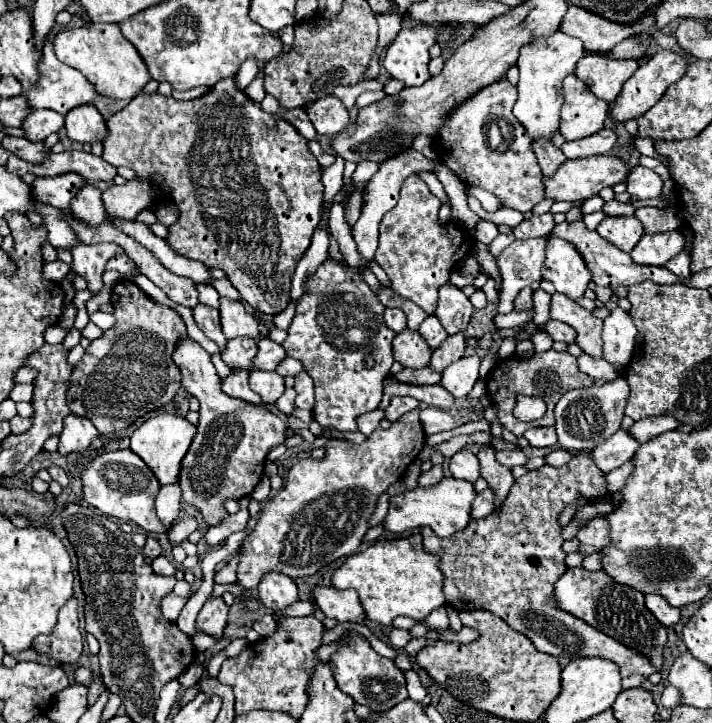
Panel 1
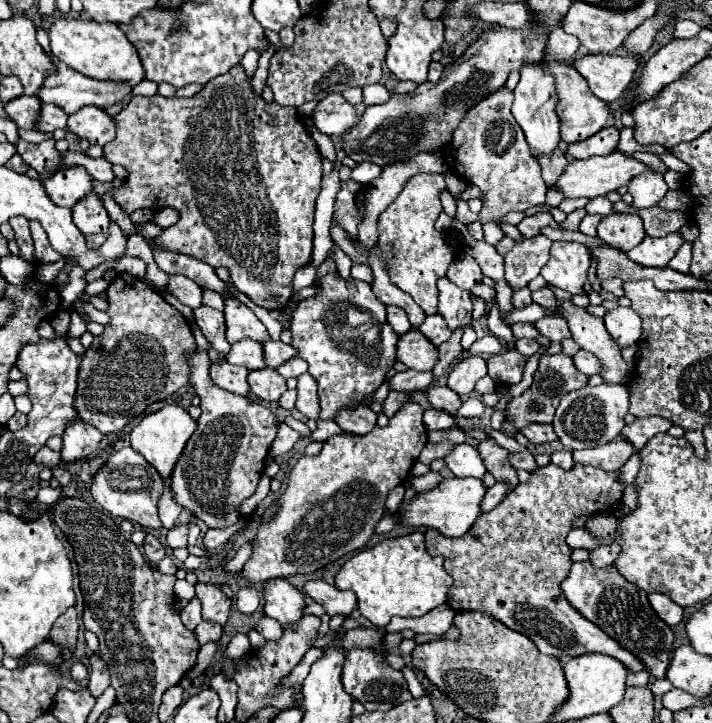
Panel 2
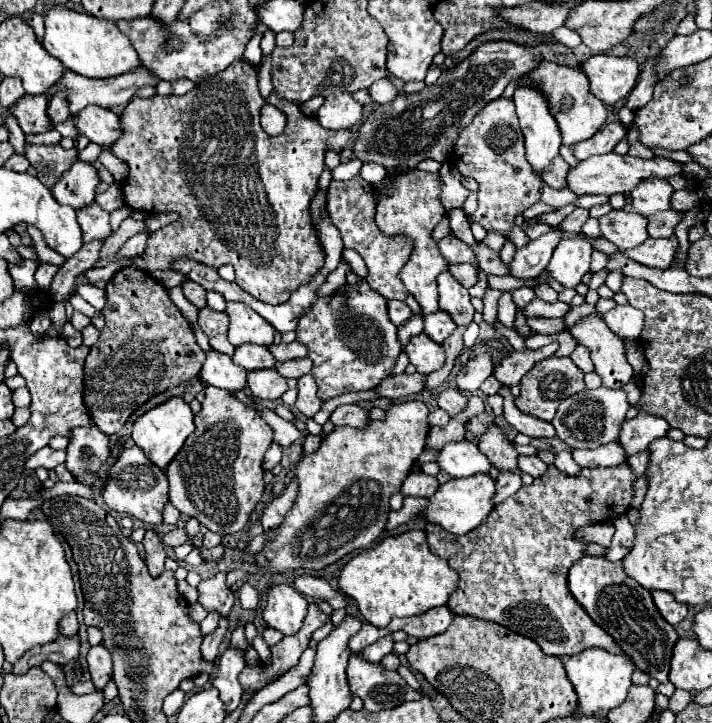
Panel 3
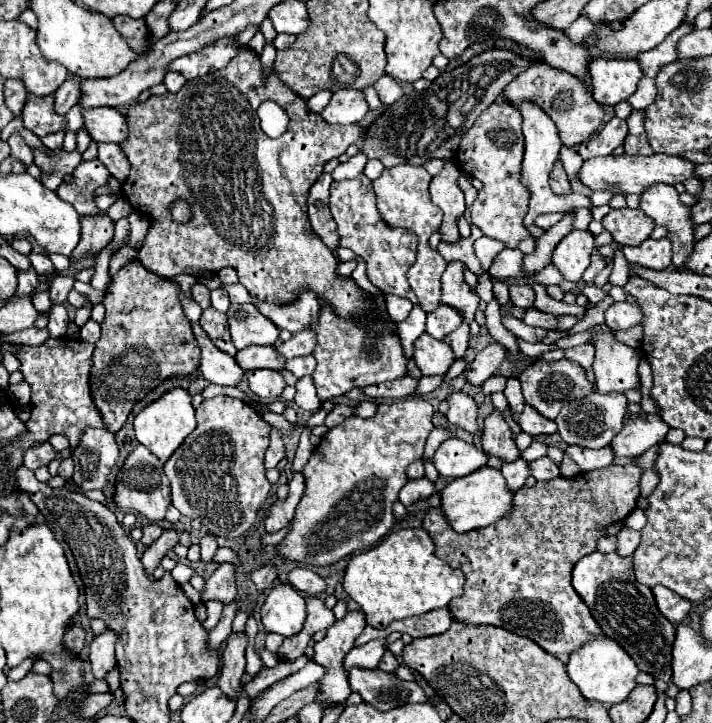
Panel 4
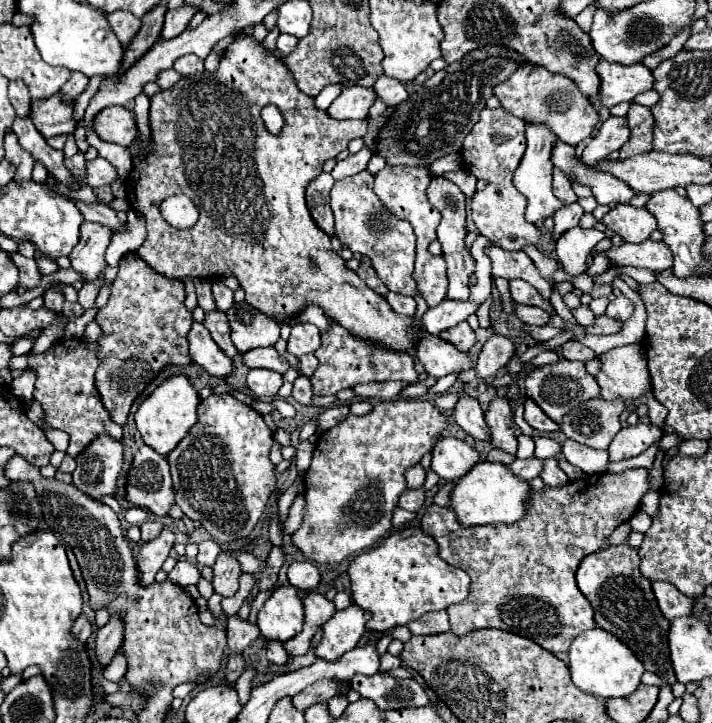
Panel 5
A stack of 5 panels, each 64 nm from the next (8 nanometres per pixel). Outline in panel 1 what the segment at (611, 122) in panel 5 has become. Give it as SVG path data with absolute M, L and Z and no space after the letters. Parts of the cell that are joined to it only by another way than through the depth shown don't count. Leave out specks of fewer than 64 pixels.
M604 128L590 138L564 142L564 146L560 150L566 154L566 158L588 158L588 156L598 156L598 154L610 152L614 144L616 144L614 130Z

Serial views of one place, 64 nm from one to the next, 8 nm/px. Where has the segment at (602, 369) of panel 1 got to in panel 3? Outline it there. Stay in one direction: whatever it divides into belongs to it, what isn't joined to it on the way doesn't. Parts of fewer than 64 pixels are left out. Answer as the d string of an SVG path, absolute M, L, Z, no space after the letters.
M576 346L576 350L570 354L572 362L582 370L582 372L592 372L592 358L590 358L590 350L586 346Z

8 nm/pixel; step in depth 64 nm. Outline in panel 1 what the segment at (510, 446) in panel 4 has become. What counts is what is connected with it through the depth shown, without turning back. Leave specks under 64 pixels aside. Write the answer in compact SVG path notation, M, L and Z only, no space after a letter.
M482 446L480 452L478 452L478 460L480 460L480 474L482 474L482 478L486 478L490 488L496 492L496 508L498 508L500 502L510 492L510 488L514 484L514 476L510 472L510 468L502 466L496 460L496 448L494 446Z

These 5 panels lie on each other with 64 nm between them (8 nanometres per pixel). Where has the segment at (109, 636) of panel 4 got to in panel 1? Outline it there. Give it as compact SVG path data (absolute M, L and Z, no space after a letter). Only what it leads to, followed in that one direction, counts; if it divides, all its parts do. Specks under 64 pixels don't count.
M96 674L96 678L90 682L90 686L88 686L88 702L90 702L90 706L98 700L98 696L102 694L106 690L106 684L104 684L104 680L102 680L102 674Z

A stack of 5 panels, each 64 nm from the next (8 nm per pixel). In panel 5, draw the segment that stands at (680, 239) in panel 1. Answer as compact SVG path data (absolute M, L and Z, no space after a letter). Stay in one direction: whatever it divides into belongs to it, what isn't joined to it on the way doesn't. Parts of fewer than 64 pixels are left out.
M644 240L640 244L620 244L614 246L606 252L610 258L612 266L626 268L642 268L642 270L652 270L652 272L662 272L672 268L672 254L664 242L654 242L654 240Z

